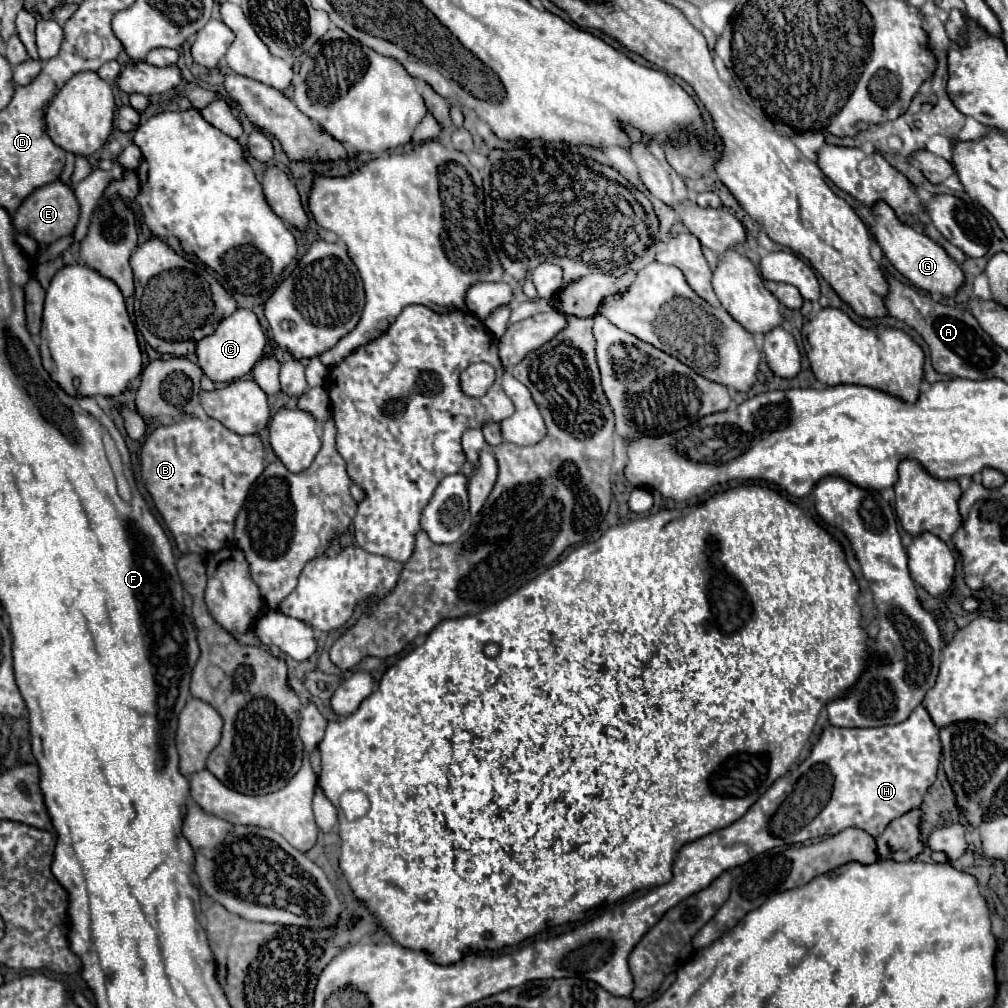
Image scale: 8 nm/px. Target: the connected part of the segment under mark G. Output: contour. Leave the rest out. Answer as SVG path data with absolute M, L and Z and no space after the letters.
M878 202L874 206L872 214L876 218L876 228L872 230L876 236L876 242L882 246L884 254L892 262L892 266L904 278L908 278L912 286L916 286L928 294L942 294L942 296L956 296L958 294L958 290L964 286L964 272L948 256L948 252L940 244L932 242L926 234L920 234L918 230L898 222L892 208L882 202Z

